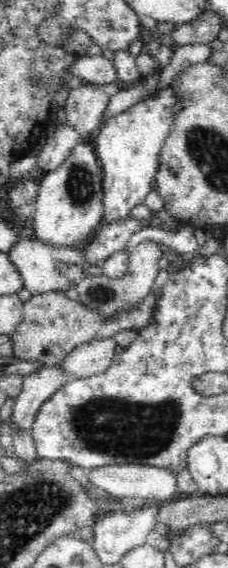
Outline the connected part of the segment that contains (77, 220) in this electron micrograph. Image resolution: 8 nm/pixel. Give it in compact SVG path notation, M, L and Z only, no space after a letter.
M92 140L76 144L72 154L54 172L40 178L32 239L56 247L82 247L103 224L103 172Z

